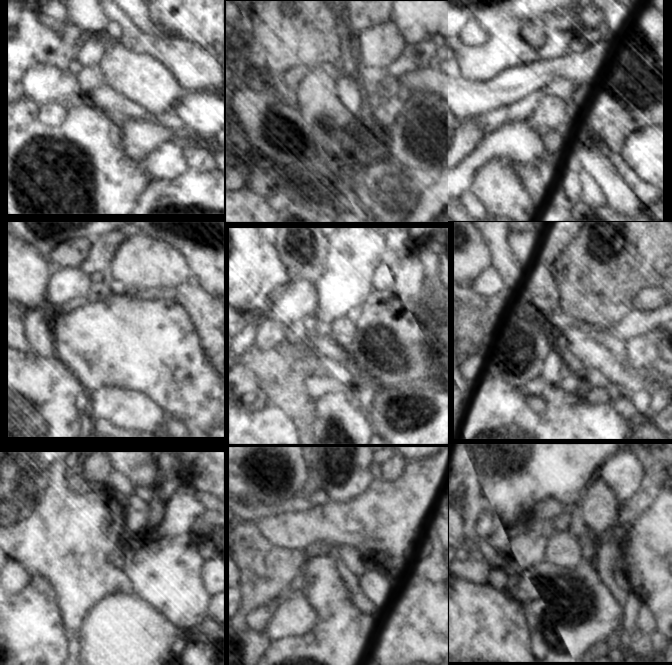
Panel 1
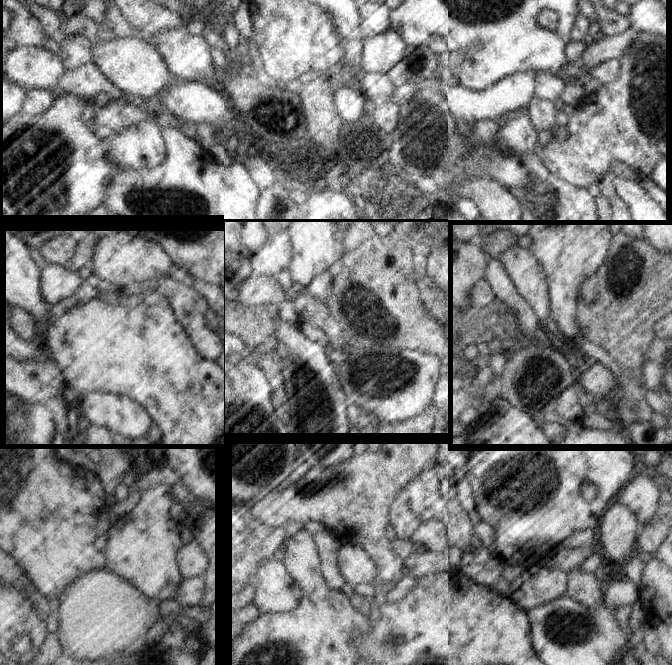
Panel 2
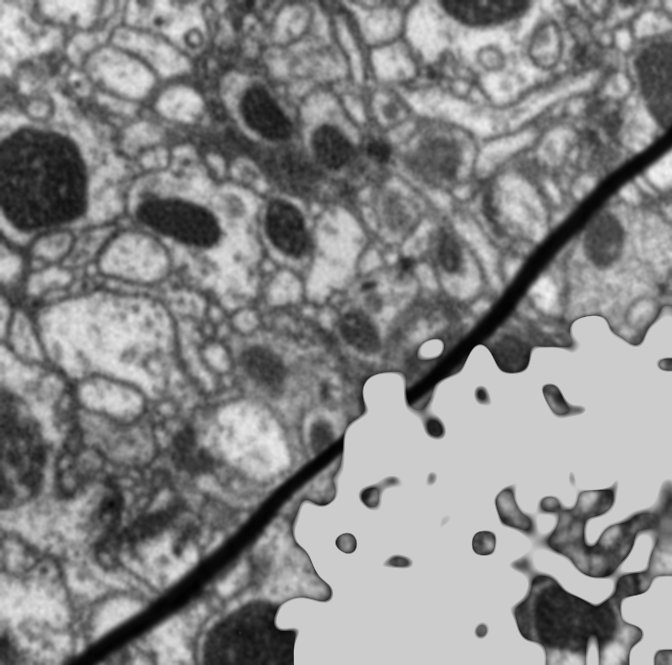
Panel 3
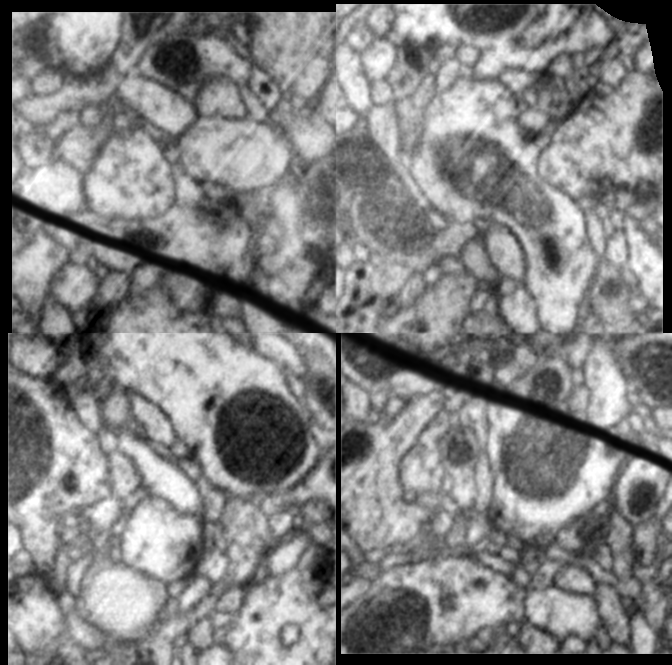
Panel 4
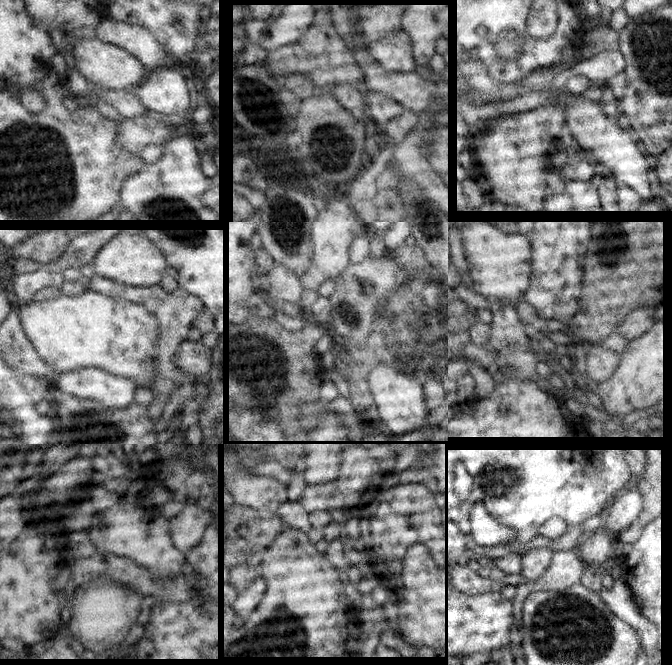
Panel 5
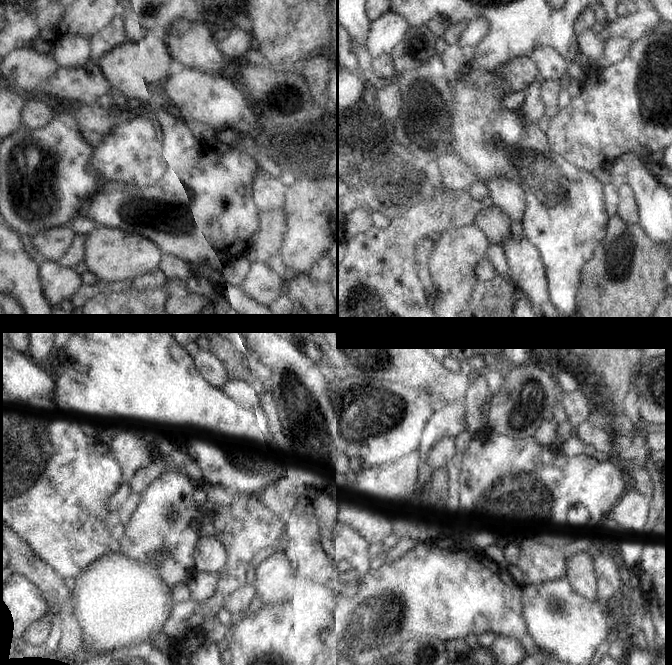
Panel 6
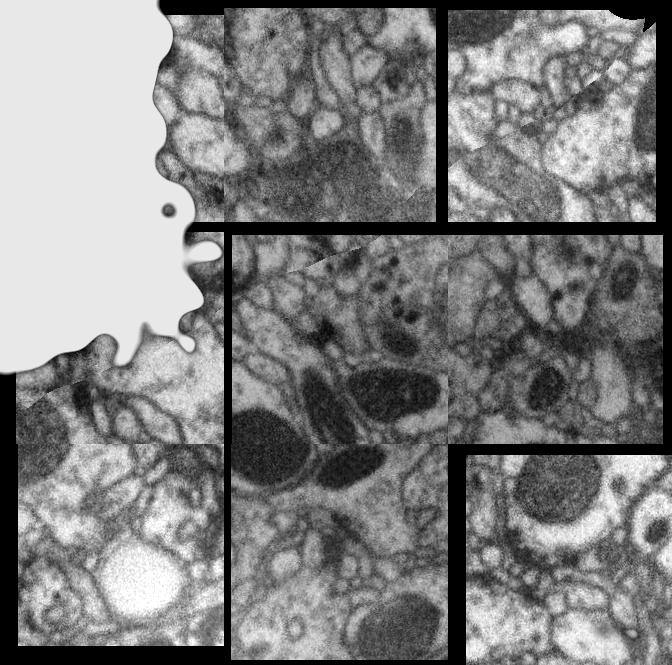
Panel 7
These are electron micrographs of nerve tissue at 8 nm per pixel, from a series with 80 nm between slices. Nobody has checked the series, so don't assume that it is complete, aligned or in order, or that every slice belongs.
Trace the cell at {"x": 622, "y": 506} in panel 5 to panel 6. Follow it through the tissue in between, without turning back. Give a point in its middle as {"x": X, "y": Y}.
{"x": 632, "y": 512}

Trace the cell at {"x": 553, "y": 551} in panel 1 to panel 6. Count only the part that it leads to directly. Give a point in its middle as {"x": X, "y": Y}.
{"x": 581, "y": 571}

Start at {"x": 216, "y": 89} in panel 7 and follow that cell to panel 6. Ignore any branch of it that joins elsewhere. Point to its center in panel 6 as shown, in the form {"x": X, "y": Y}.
{"x": 191, "y": 44}

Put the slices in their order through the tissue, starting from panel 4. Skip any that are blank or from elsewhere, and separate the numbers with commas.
4, 7, 6, 2, 1, 3, 5

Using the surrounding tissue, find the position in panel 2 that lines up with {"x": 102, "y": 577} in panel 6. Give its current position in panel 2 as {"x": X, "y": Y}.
{"x": 84, "y": 590}

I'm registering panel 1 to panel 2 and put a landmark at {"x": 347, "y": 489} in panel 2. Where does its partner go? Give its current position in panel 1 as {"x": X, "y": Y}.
{"x": 368, "y": 514}

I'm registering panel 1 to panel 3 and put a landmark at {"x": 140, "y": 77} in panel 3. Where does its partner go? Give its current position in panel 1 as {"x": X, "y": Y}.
{"x": 156, "y": 81}

